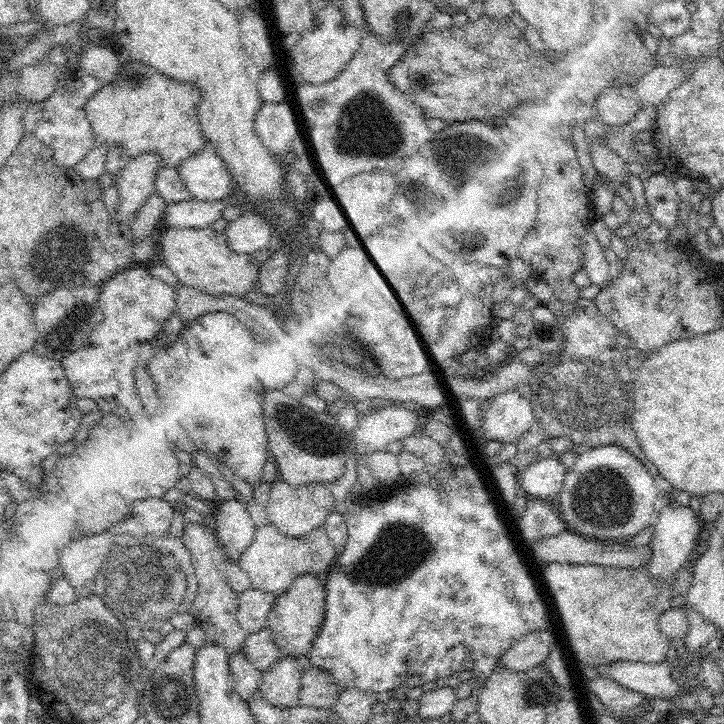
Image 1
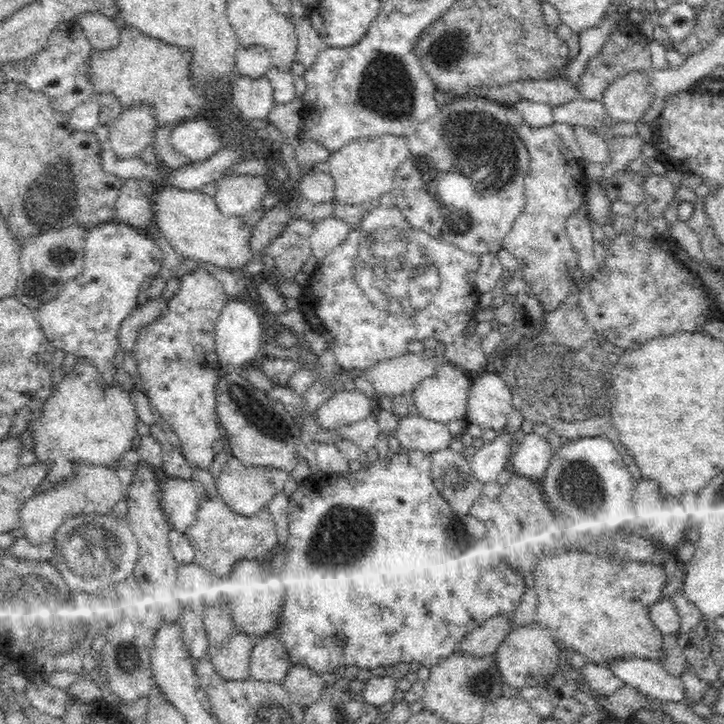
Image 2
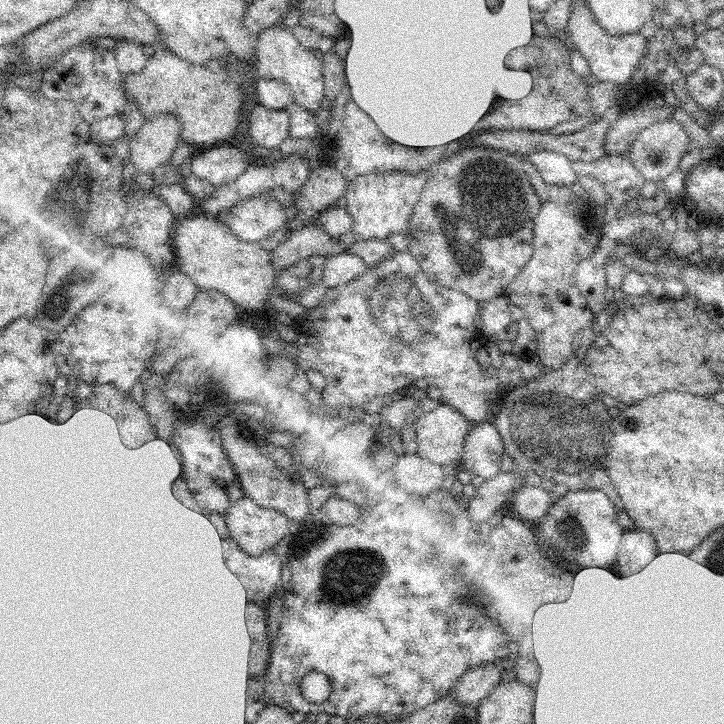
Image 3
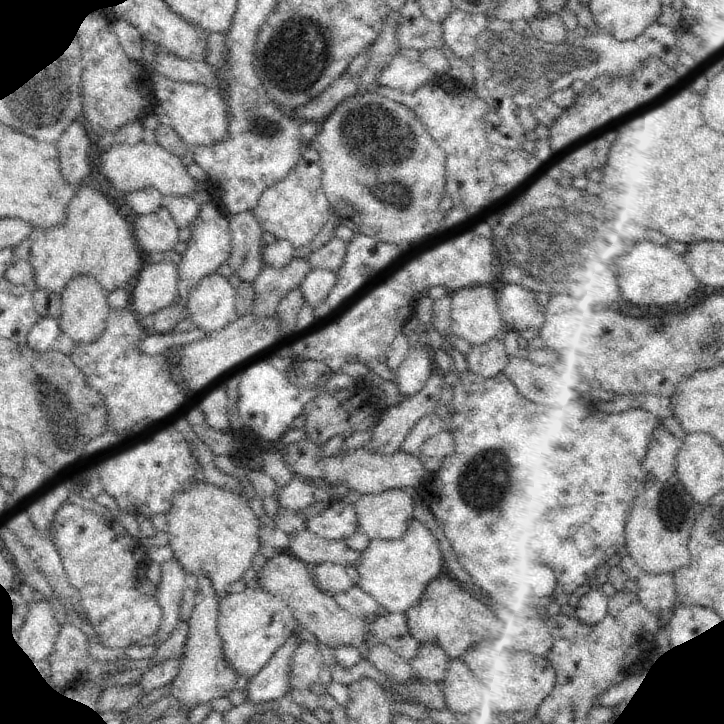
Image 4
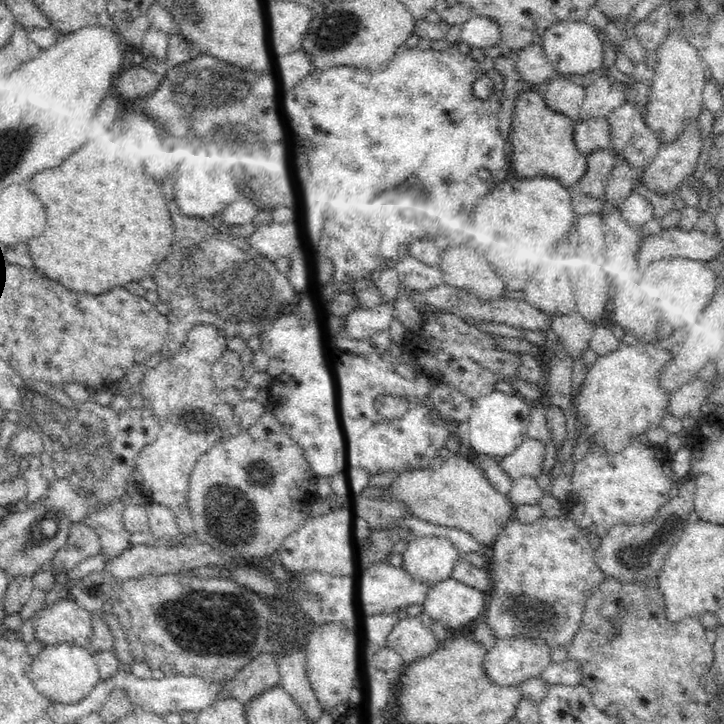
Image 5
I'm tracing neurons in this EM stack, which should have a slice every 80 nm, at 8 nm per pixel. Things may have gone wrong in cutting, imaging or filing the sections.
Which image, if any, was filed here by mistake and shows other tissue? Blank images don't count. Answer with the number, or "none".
none

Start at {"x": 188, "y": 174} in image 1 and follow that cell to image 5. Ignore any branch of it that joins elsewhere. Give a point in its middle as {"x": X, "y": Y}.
{"x": 452, "y": 604}

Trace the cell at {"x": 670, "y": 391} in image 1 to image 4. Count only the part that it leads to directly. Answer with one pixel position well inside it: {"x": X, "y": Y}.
{"x": 667, "y": 169}

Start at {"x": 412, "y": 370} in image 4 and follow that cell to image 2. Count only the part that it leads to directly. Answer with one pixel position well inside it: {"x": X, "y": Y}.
{"x": 346, "y": 407}

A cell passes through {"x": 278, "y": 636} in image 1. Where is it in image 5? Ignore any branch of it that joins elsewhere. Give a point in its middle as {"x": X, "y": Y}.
{"x": 540, "y": 139}

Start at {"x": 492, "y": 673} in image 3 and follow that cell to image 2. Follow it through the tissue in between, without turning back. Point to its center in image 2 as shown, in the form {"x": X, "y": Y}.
{"x": 485, "y": 641}

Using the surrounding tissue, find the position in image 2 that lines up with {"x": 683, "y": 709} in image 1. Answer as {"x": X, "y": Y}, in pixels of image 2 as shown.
{"x": 662, "y": 705}

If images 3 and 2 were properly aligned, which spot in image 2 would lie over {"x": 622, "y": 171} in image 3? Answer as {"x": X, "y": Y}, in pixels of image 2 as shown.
{"x": 605, "y": 114}

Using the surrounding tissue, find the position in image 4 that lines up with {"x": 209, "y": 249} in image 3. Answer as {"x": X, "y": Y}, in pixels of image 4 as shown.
{"x": 199, "y": 366}

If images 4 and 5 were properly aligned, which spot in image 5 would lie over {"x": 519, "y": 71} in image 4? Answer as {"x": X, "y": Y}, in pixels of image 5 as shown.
{"x": 87, "y": 441}

